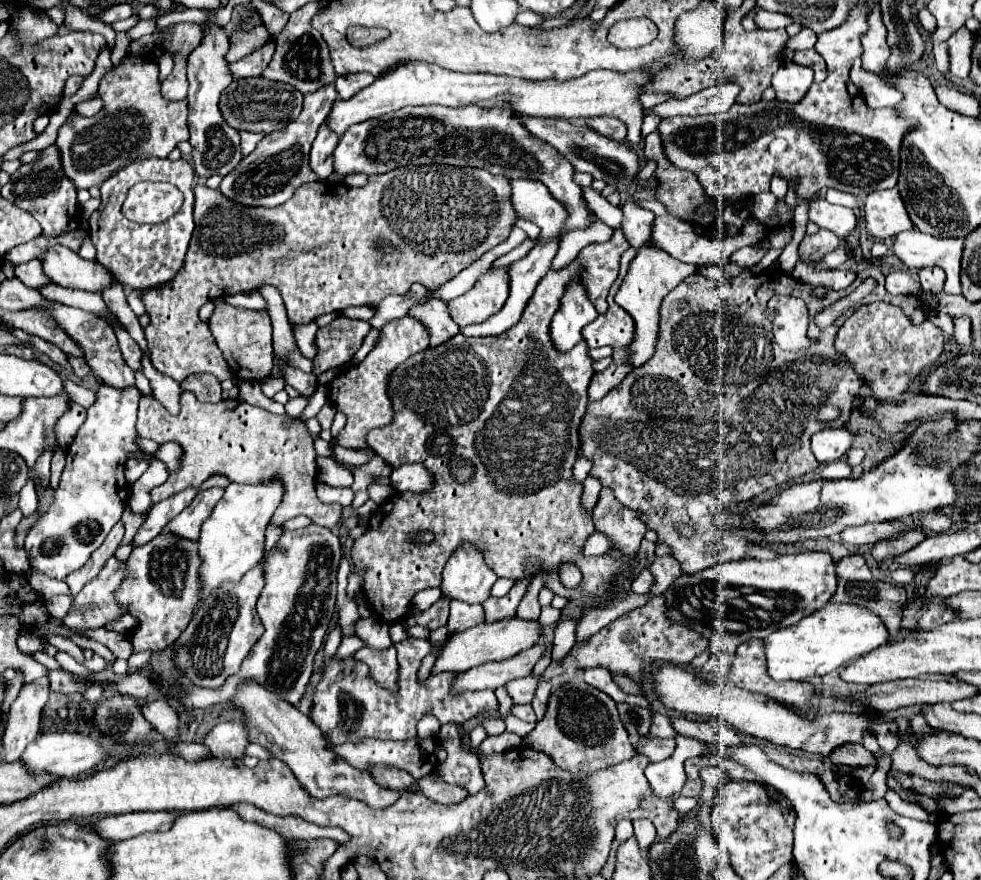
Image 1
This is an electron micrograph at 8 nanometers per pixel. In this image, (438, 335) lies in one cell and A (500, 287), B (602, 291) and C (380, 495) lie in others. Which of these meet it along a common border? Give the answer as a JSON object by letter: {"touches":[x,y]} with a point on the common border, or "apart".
{"A":{"touches":[452,315]},"B":{"touches":[444,342]},"C":"apart"}

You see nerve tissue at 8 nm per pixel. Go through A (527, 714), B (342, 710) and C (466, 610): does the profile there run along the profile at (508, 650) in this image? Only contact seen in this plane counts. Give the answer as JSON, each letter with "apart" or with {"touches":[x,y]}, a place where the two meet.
{"A":"apart","B":{"touches":[445,671]},"C":{"touches":[467,628]}}

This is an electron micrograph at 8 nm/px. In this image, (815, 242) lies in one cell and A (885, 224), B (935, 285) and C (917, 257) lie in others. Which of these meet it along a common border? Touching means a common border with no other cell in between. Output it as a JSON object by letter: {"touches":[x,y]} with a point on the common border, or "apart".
{"A":"apart","B":"apart","C":"apart"}

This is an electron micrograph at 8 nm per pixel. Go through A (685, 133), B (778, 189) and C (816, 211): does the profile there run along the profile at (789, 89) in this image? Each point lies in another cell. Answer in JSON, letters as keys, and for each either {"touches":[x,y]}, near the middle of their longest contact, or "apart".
{"A":{"touches":[799,100]},"B":"apart","C":"apart"}

